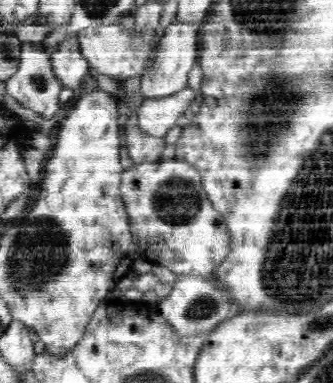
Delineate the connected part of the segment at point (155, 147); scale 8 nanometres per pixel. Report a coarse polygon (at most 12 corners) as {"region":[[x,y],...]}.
{"region":[[135,115],[125,123],[127,154],[133,164],[157,161],[164,138],[143,134]]}

